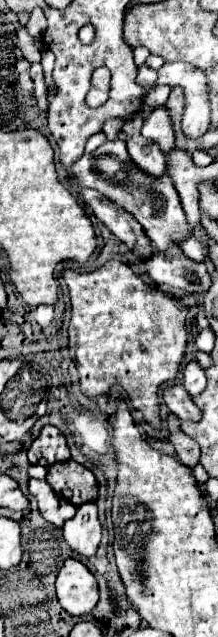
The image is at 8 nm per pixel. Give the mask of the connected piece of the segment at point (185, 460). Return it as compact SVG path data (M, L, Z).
M171 414L167 418L167 428L169 428L169 442L177 450L177 460L183 466L189 466L189 468L197 466L199 464L199 458L201 458L201 450L199 450L199 446L197 446L195 440L191 440L187 434L183 434L181 420Z

